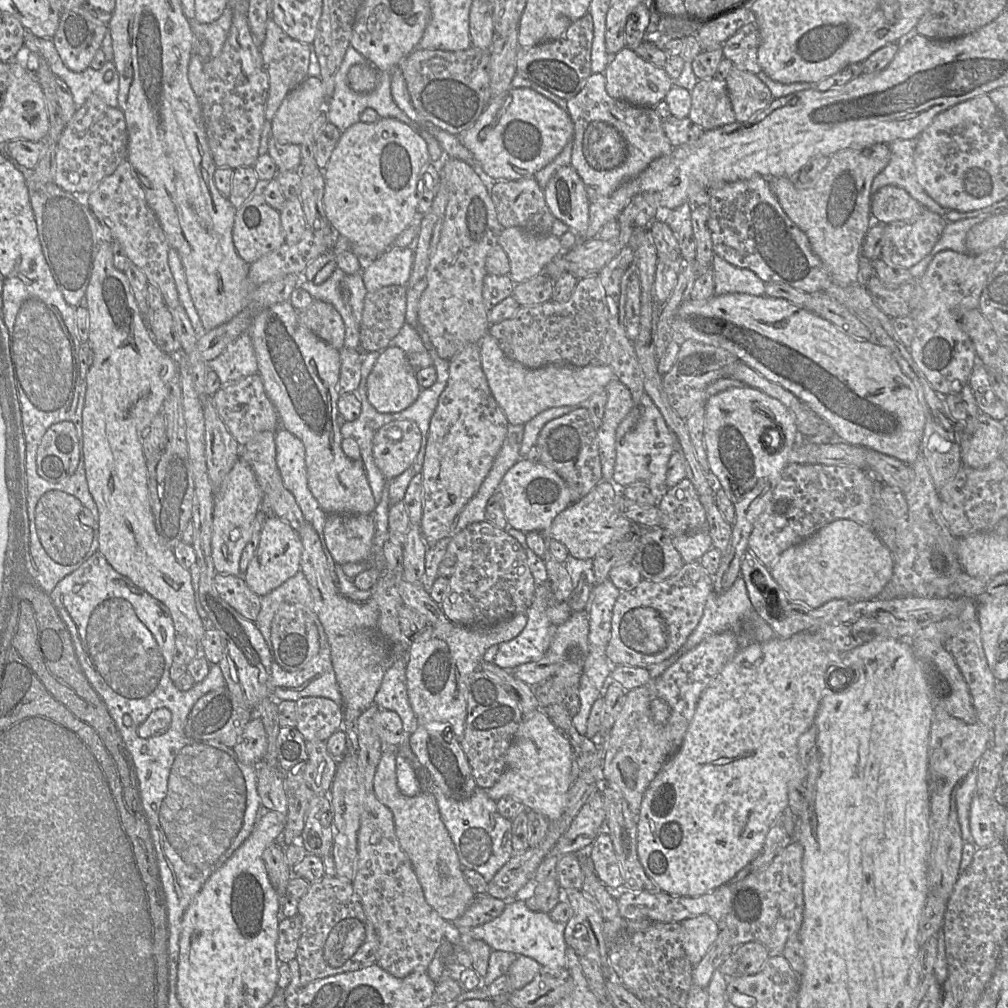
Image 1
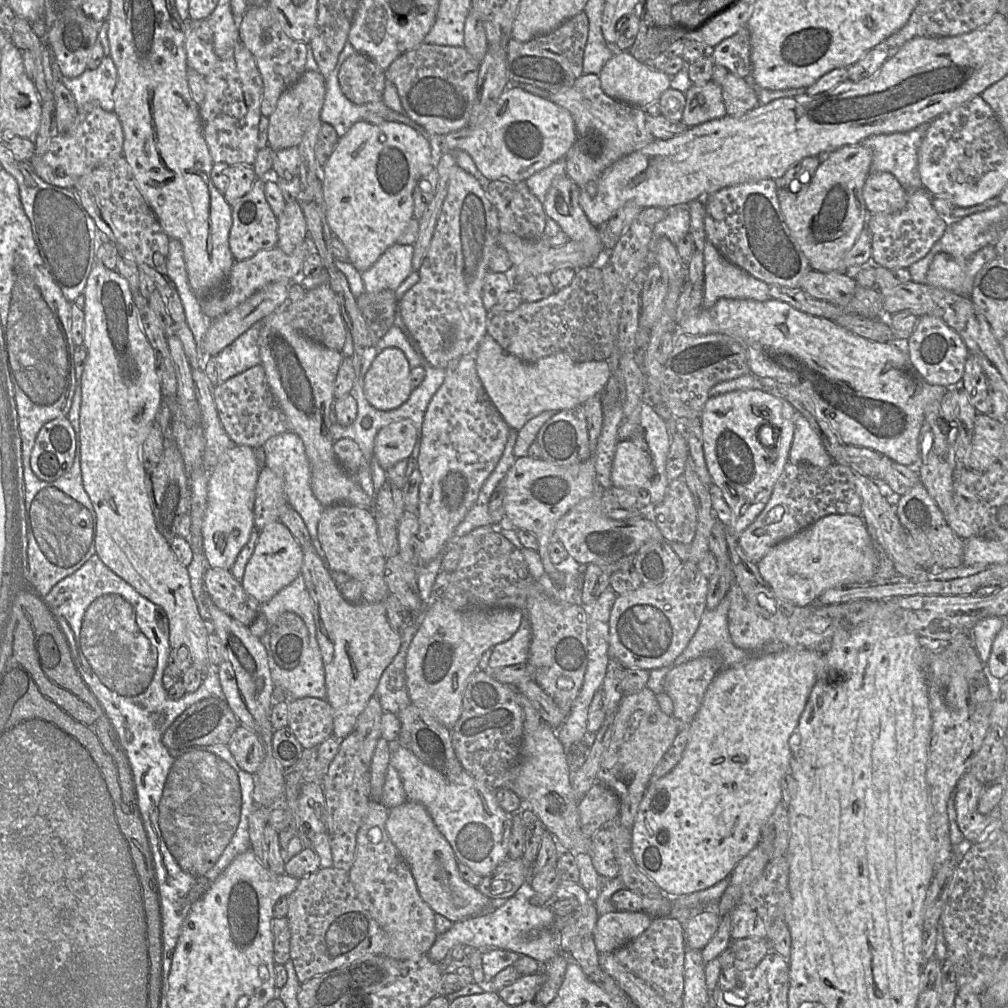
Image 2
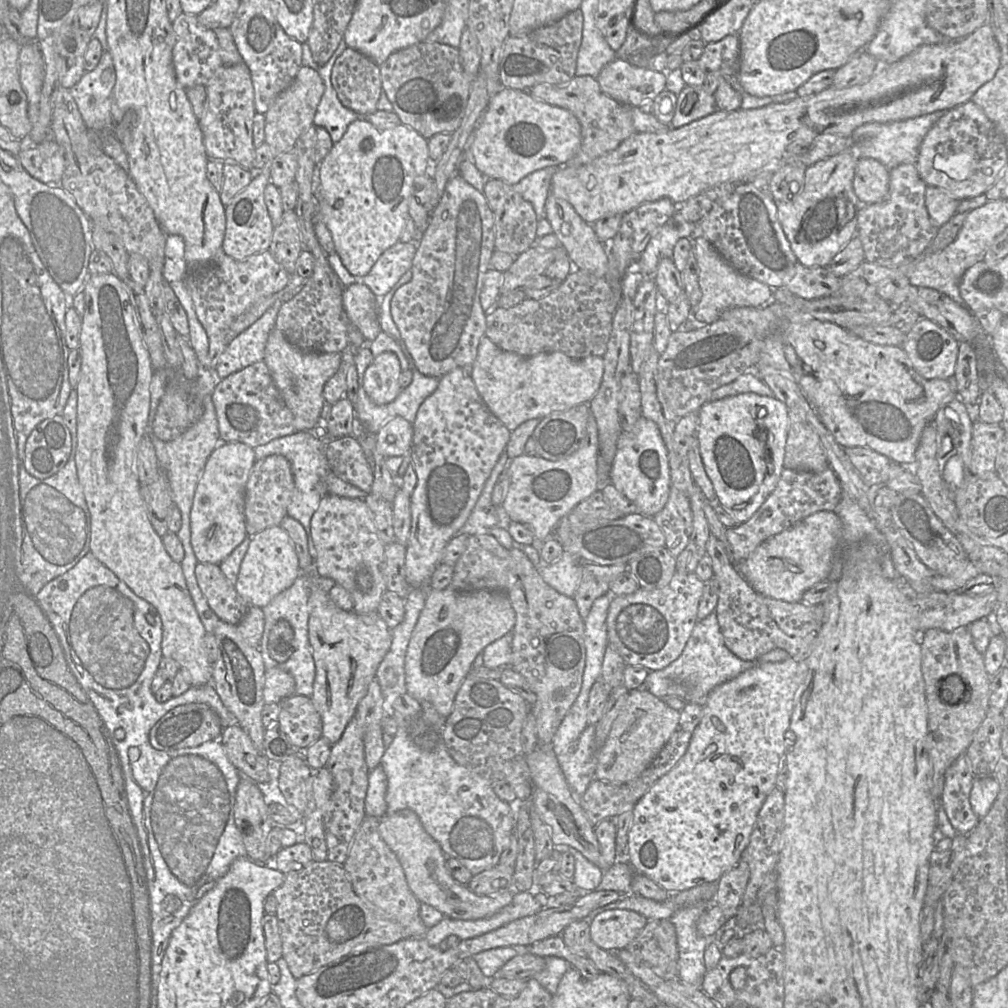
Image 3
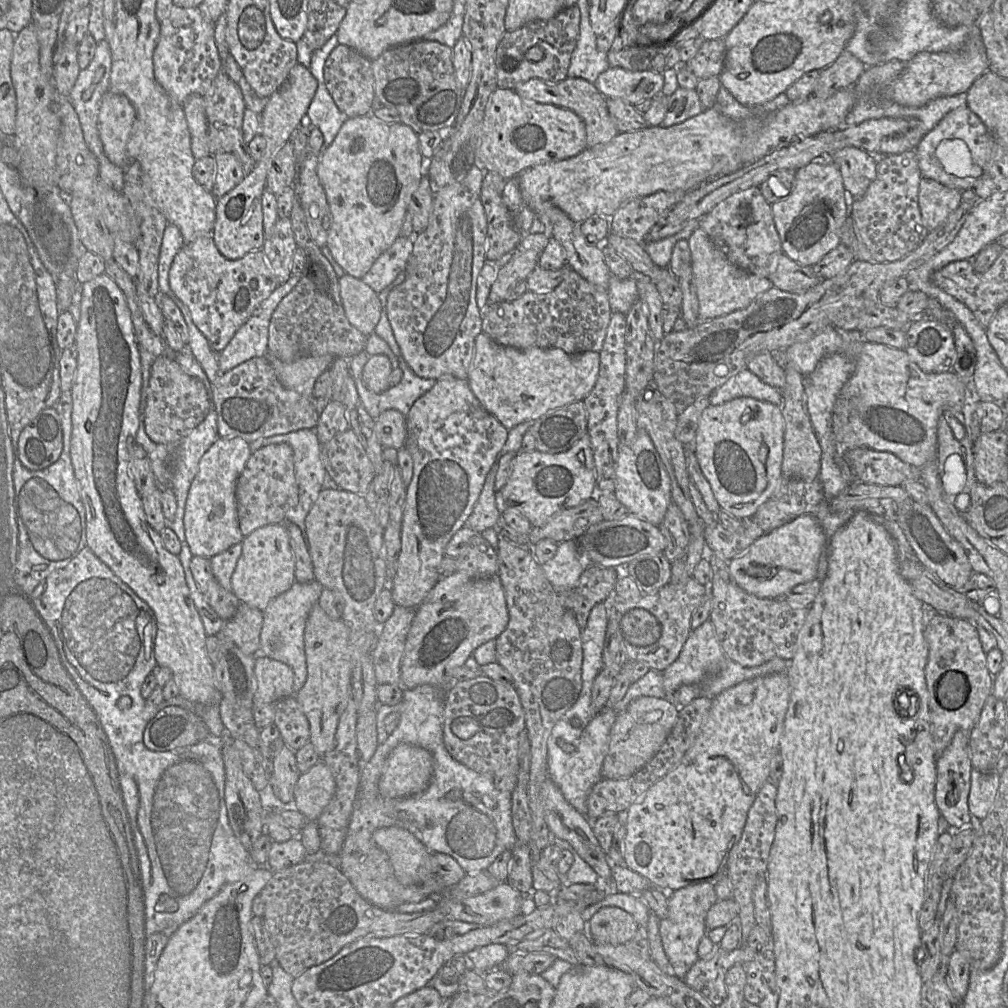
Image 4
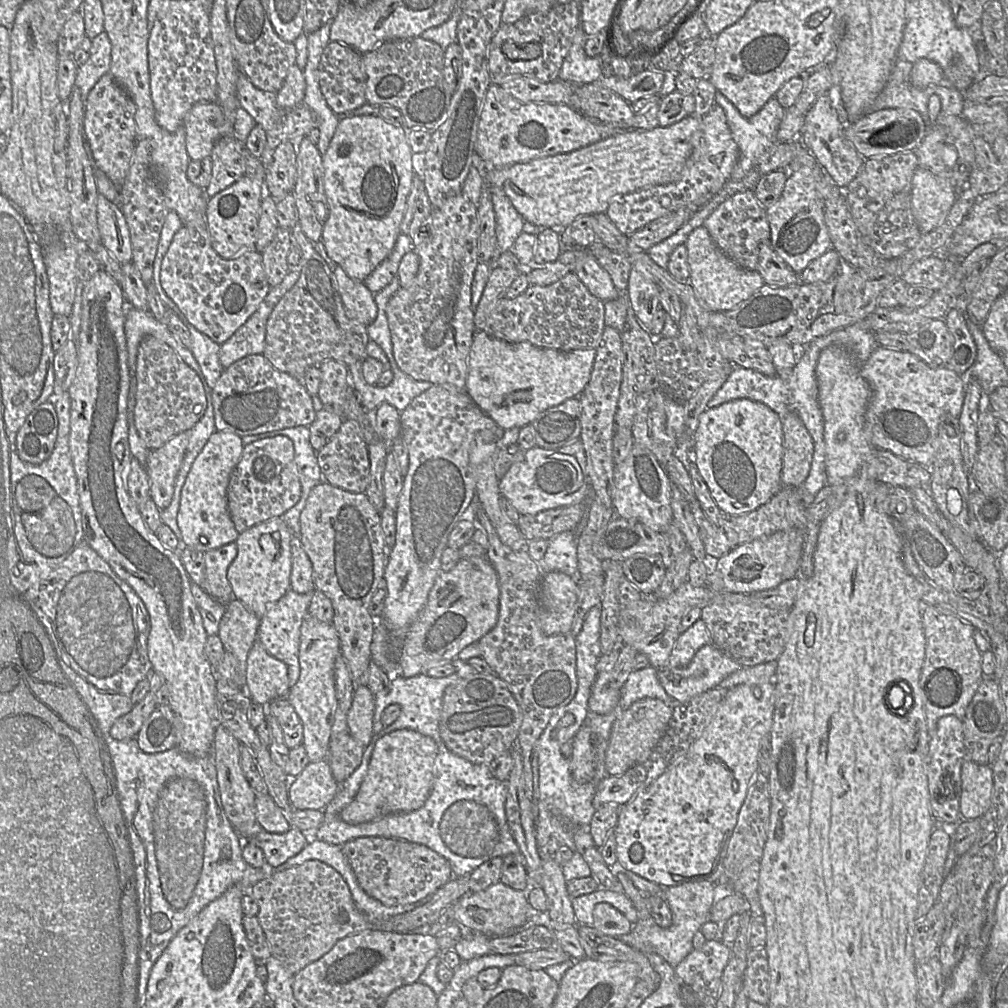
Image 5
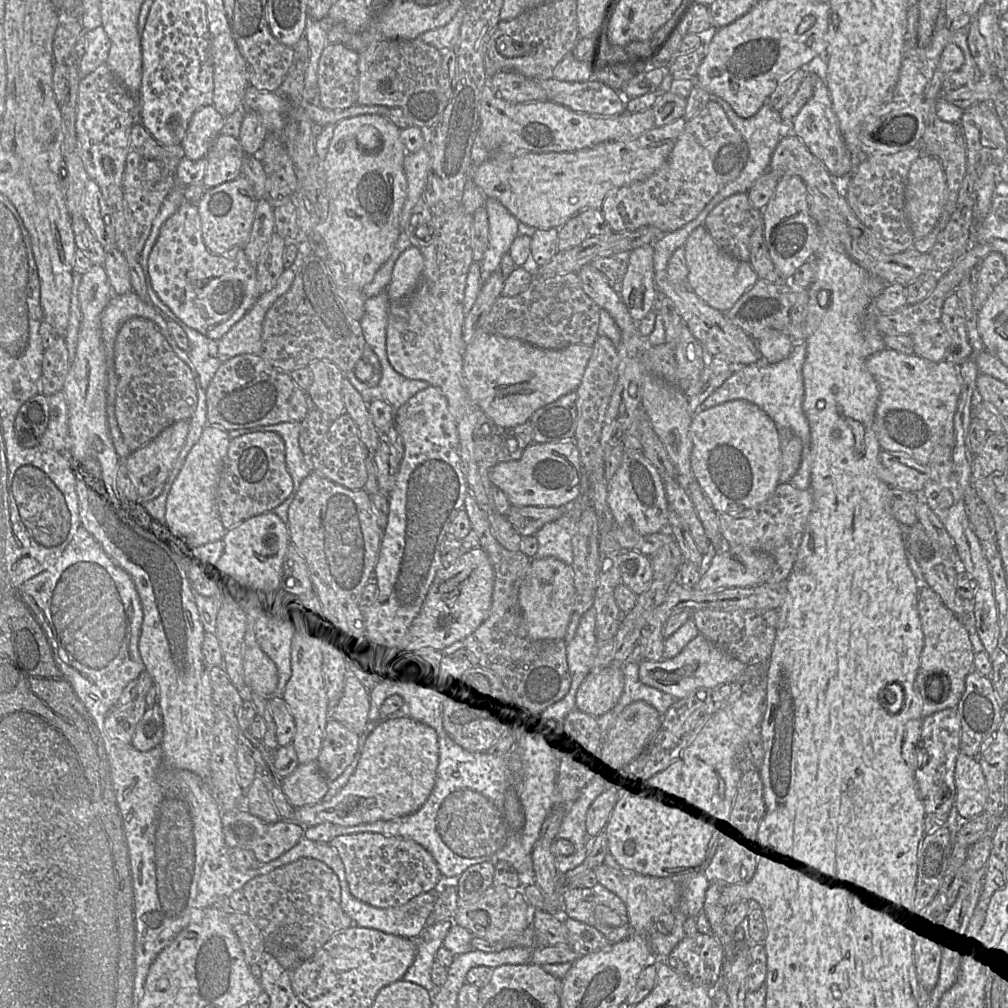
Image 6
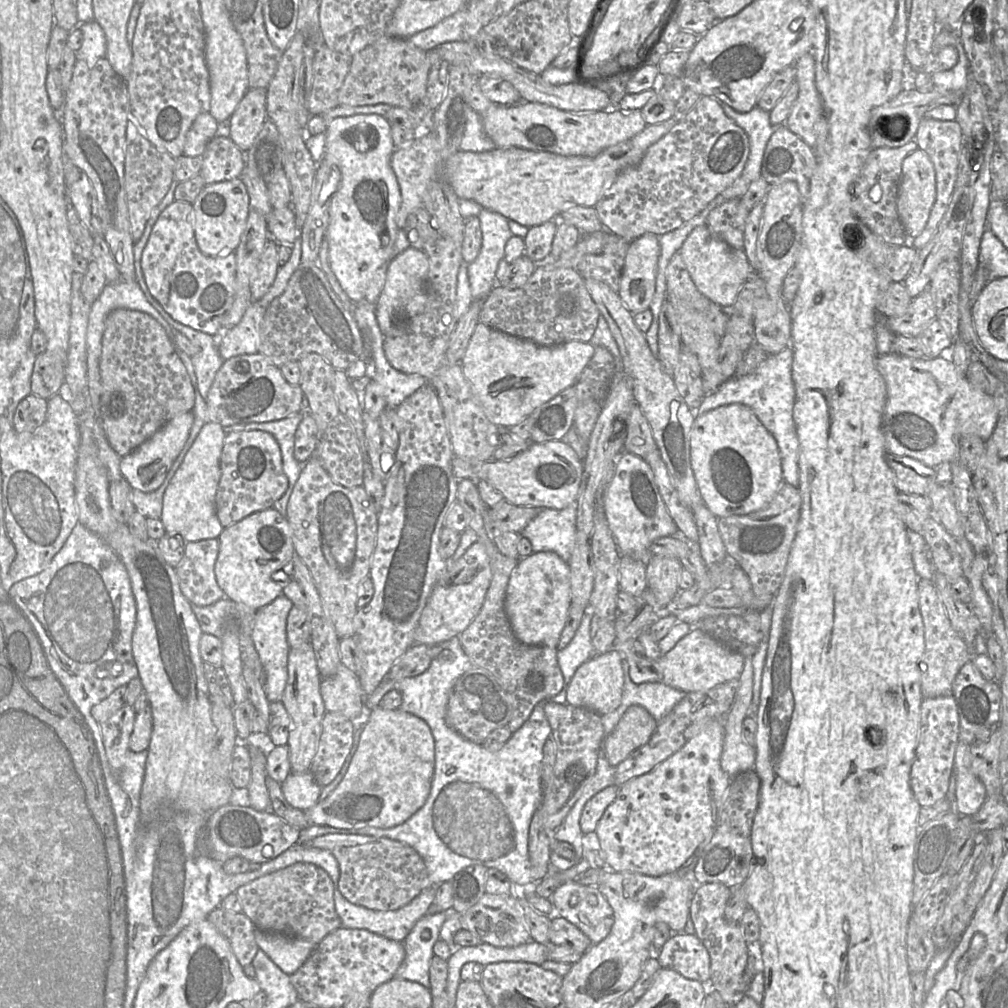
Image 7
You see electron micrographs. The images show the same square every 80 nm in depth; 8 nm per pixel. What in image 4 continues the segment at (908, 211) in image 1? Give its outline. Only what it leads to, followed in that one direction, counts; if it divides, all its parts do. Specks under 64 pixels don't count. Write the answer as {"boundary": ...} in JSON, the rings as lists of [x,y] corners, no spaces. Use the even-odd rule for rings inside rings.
{"boundary":[[[846,147],[835,151],[828,160],[838,166],[844,188],[854,198],[863,196],[876,177],[877,156],[859,148]]]}

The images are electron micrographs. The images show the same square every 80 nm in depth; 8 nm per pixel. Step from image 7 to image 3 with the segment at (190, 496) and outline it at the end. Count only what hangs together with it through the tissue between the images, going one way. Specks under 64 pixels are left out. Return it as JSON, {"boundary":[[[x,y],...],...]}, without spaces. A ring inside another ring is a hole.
{"boundary":[[[220,442],[210,454],[197,484],[190,512],[191,545],[198,562],[220,564],[248,536],[245,523],[245,488],[256,461],[254,449],[241,442]]]}

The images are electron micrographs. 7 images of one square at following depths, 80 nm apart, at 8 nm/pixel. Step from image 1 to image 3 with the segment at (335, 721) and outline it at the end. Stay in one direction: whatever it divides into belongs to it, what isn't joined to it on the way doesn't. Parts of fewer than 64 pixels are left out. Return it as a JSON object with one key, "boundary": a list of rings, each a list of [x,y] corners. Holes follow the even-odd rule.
{"boundary":[[[293,694],[279,706],[278,726],[298,751],[306,750],[322,737],[321,716],[309,697]]]}

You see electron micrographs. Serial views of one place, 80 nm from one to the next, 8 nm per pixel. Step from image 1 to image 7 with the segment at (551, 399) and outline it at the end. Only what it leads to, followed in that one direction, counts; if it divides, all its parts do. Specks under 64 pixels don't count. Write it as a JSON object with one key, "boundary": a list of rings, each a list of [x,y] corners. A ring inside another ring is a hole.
{"boundary":[[[479,322],[460,365],[488,420],[495,425],[511,427],[562,390],[573,386],[593,356],[594,347],[590,342],[582,341],[539,346]]]}

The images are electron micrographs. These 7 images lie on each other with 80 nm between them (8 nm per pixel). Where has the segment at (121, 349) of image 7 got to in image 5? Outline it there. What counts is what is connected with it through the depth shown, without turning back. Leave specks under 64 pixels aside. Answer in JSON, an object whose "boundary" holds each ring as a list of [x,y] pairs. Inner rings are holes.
{"boundary":[[[151,335],[144,336],[139,344],[133,379],[136,386],[133,421],[139,437],[150,450],[192,429],[205,413],[206,394],[195,371],[169,345]]]}

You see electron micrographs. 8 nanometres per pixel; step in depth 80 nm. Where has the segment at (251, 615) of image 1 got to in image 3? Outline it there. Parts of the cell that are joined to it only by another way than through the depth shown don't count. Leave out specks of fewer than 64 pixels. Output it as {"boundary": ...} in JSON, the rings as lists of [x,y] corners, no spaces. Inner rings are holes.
{"boundary":[[[198,562],[195,575],[208,605],[218,618],[226,623],[237,625],[250,605],[239,595],[219,566]]]}

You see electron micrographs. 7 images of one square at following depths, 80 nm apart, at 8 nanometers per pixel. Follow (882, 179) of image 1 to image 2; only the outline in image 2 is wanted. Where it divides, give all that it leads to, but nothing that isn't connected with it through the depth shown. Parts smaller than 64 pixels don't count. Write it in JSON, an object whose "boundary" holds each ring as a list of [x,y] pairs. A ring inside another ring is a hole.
{"boundary":[[[923,124],[908,132],[873,135],[860,144],[872,153],[871,173],[892,174],[906,191],[923,187],[917,165],[918,148],[927,131]]]}

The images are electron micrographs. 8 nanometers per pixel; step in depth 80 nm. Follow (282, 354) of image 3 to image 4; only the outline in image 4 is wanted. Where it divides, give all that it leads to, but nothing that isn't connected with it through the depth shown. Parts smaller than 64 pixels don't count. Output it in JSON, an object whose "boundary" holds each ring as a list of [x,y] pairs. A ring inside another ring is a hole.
{"boundary":[[[323,355],[283,362],[275,357],[268,357],[270,365],[274,368],[277,378],[283,386],[314,400],[315,381],[329,369],[335,359],[331,355]]]}

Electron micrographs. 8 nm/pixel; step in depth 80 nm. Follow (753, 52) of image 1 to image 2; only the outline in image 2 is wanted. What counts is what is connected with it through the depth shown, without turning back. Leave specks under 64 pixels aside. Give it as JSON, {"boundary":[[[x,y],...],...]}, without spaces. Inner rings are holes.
{"boundary":[[[746,26],[710,49],[710,55],[715,65],[725,66],[749,84],[754,83],[750,77],[752,72],[751,40],[749,29]]]}

